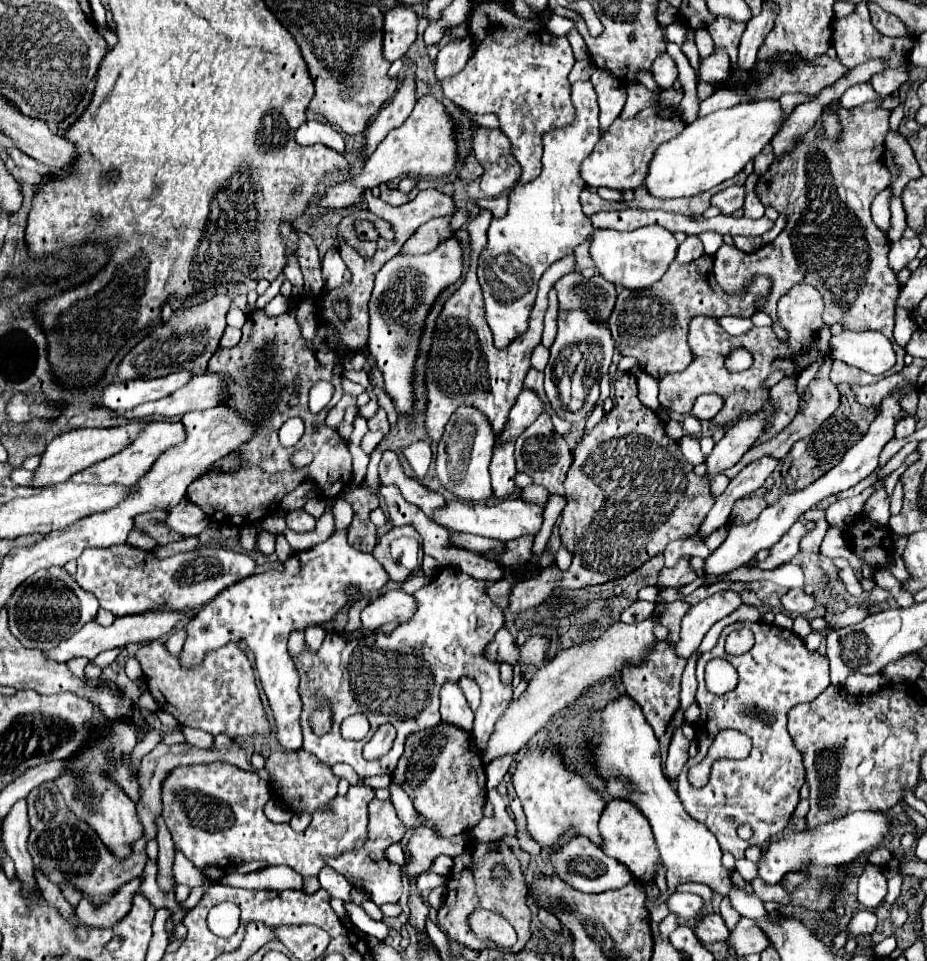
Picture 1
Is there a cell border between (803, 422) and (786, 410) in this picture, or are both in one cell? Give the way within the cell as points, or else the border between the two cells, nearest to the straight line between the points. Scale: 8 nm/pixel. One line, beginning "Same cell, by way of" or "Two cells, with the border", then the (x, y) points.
Two cells, with the border (756, 445), (766, 442), (777, 432), (781, 432), (793, 420), (797, 410), (799, 410), (800, 400)

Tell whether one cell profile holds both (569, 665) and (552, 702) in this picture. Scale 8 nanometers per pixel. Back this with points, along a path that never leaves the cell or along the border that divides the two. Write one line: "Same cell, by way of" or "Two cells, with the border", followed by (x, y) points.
Same cell, by way of (567, 686)

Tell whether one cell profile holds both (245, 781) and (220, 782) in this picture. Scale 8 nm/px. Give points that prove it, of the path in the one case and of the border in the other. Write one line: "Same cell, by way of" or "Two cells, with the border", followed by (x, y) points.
Same cell, by way of (227, 774)

